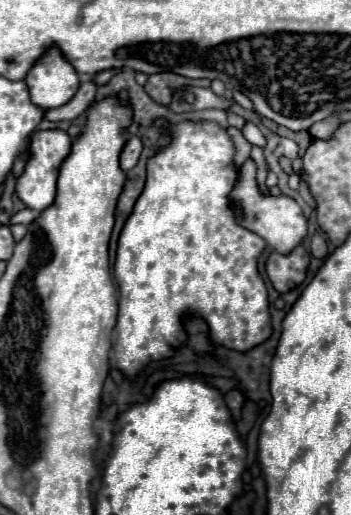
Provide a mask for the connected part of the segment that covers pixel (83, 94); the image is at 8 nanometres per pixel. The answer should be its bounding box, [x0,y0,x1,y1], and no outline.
[44,81,96,121]

